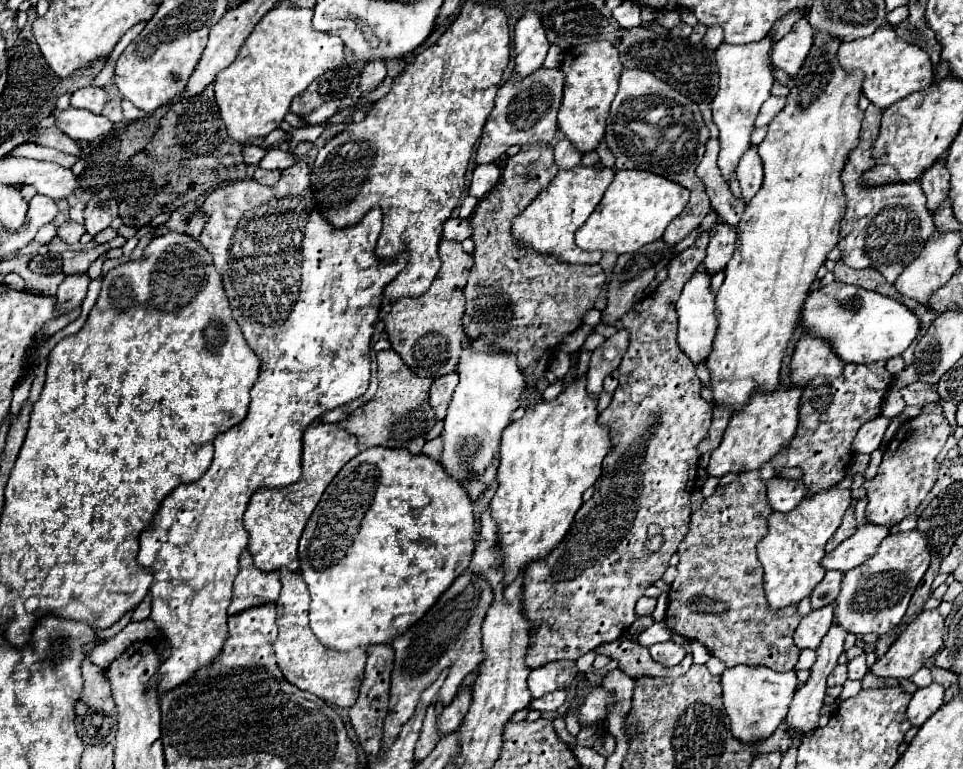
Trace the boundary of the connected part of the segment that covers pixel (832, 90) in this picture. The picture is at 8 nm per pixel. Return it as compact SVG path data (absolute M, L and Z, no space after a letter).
M828 33L814 35L812 49L794 77L796 85L790 89L786 107L770 121L768 133L758 145L758 153L764 163L764 183L746 205L738 225L736 251L724 271L724 283L716 293L718 331L706 363L712 375L710 389L716 405L732 407L734 411L746 405L756 389L772 391L778 385L784 349L794 333L802 303L818 269L824 265L826 255L838 243L840 221L846 213L840 173L850 151L858 145L858 131L864 119L864 111L858 109L864 73L846 73L840 67L836 59L840 43L842 39L834 39Z

